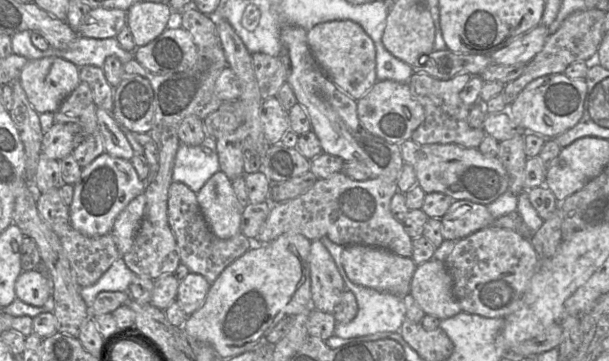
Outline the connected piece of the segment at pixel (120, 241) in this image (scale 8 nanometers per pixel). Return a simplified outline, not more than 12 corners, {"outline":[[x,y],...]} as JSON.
{"outline":[[138,195],[114,221],[119,255],[130,251],[146,197]]}

